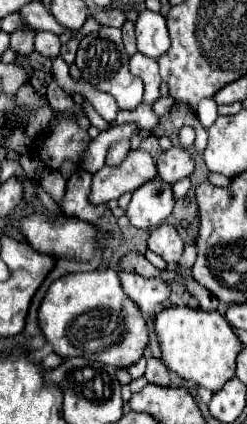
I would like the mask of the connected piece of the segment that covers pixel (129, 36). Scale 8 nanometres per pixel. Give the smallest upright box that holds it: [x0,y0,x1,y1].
[123,21,137,55]

